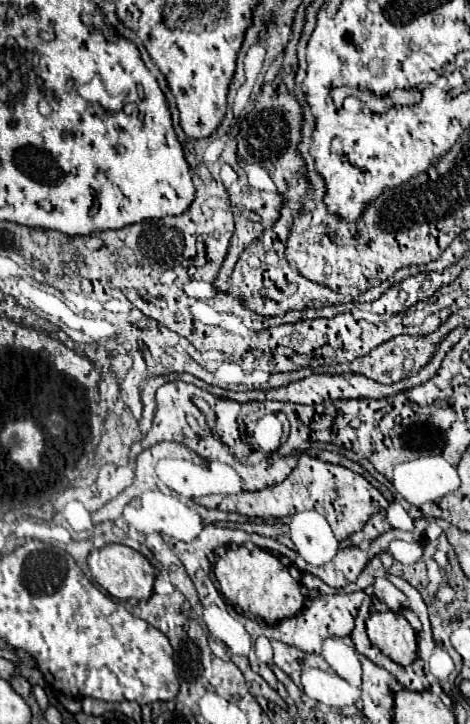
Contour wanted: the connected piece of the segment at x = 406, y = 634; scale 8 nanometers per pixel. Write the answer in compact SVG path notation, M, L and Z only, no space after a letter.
M387 610L367 618L367 636L393 662L407 666L417 656L417 634L403 614Z

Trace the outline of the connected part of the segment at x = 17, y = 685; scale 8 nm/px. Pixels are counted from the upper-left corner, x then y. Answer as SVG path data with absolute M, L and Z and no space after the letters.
M19 674L11 678L11 686L13 686L13 690L15 690L17 694L21 694L23 698L27 698L27 696L31 694L31 684L29 684L29 680L23 678L23 676L19 676Z

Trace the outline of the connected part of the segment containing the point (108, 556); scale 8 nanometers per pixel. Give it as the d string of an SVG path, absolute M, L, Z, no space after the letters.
M107 544L101 550L93 550L87 562L95 582L117 600L147 600L153 594L153 580L155 580L153 566L143 554L139 554L129 546Z

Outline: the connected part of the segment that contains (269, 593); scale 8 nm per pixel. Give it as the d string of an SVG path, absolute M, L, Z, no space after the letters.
M253 544L229 546L227 552L217 560L213 572L221 592L233 606L249 610L253 616L263 618L265 622L277 622L295 616L303 606L301 586L291 578L287 566L283 566L281 560L267 550L261 550Z

